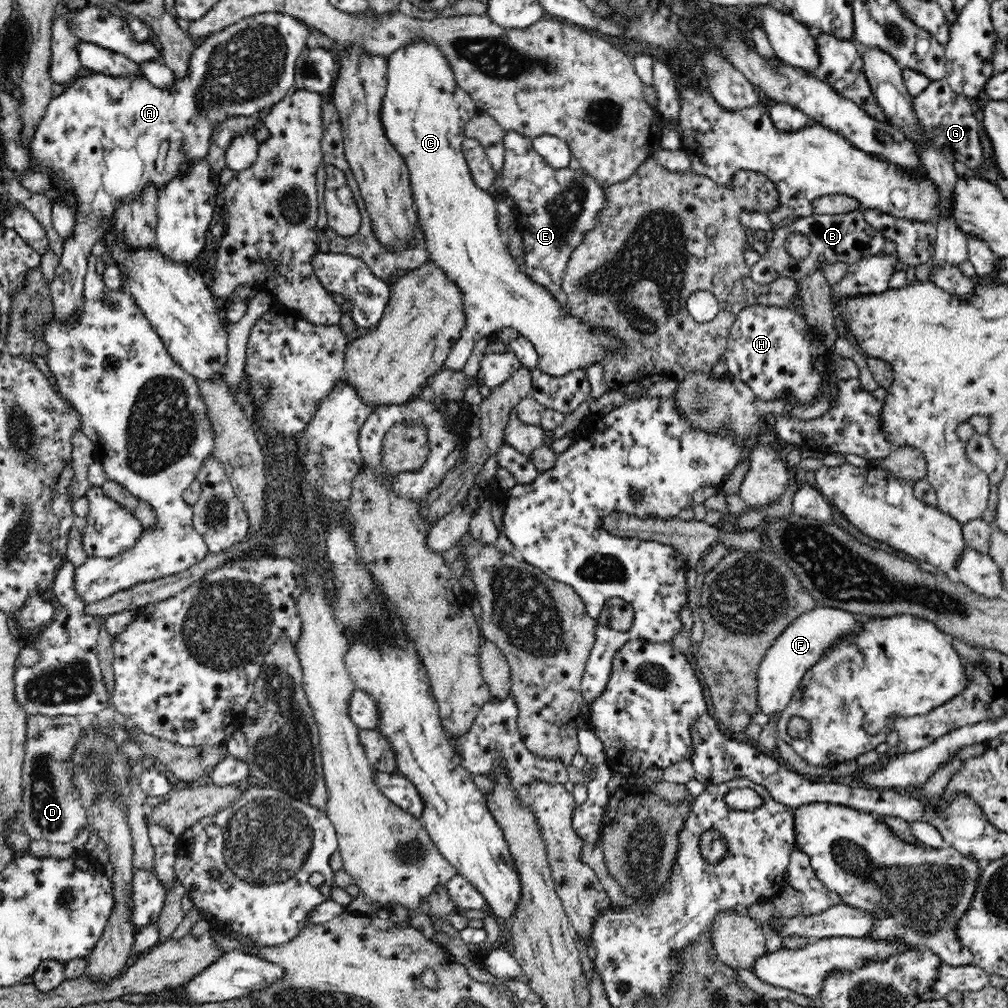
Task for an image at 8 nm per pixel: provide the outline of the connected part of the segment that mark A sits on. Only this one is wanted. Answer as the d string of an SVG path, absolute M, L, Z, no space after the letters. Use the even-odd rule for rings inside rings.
M260 13L255 14L252 17L241 19L236 24L223 28L216 33L211 33L206 40L203 40L200 46L196 47L190 55L188 74L184 78L176 79L171 89L160 89L160 87L154 86L146 77L142 75L128 75L116 76L116 75L103 75L102 73L92 73L85 77L76 77L73 80L73 84L64 90L63 93L58 96L52 97L52 100L48 103L44 118L40 120L38 128L34 133L33 140L29 144L31 148L31 167L20 177L17 178L24 188L27 188L34 194L45 194L47 198L53 201L60 200L62 194L69 192L69 200L75 204L75 220L76 226L74 228L74 234L68 237L68 240L64 242L64 252L62 252L62 258L60 258L60 264L56 267L54 274L54 280L49 286L49 292L54 305L54 321L60 323L73 323L77 316L81 313L81 302L84 298L84 280L86 276L86 268L88 265L88 258L91 254L93 246L102 241L107 236L105 232L105 223L110 225L113 223L113 217L116 213L116 208L122 204L122 202L130 202L132 198L138 192L142 192L146 186L153 186L156 190L164 188L166 184L170 184L170 180L174 180L176 176L182 178L184 174L188 174L188 166L200 158L205 158L208 154L208 148L210 148L210 136L212 136L212 130L214 126L218 126L220 122L224 122L226 118L232 118L232 116L252 116L263 115L267 110L271 109L274 104L279 100L282 100L284 96L290 94L292 86L295 84L294 80L294 68L295 63L302 54L304 46L309 45L312 42L312 36L310 36L312 29L308 27L304 22L289 16L284 13Z

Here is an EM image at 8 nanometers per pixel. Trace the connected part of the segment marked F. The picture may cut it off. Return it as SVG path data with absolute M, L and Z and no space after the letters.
M815 607L788 625L766 651L757 670L758 707L764 715L781 715L789 706L803 674L844 635L861 629L860 616L832 607Z

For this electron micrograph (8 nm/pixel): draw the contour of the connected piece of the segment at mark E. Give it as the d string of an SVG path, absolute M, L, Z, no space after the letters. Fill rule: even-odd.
M507 131L502 143L505 157L501 182L515 204L515 227L525 247L522 267L527 276L539 286L544 286L558 303L566 306L567 295L561 286L564 270L585 235L601 224L599 215L606 204L606 190L582 167L574 170L550 166L533 148L530 137Z

